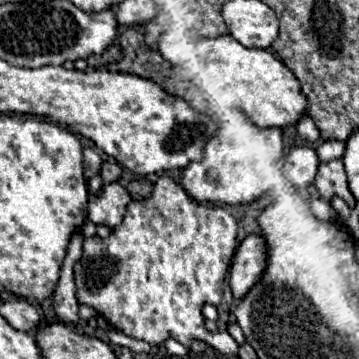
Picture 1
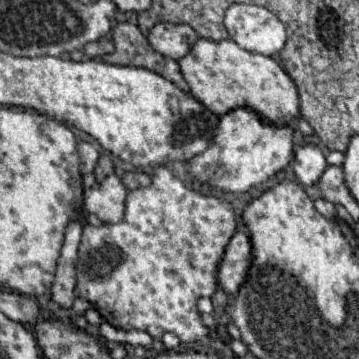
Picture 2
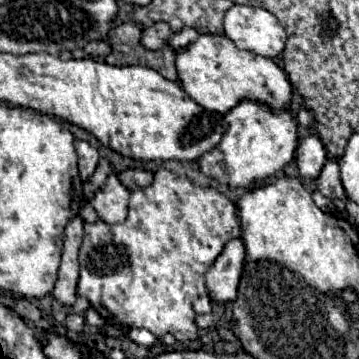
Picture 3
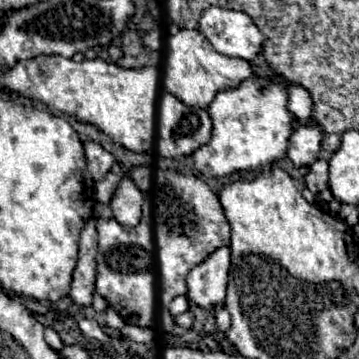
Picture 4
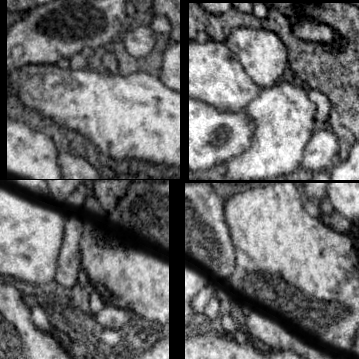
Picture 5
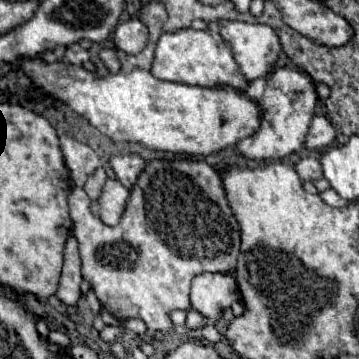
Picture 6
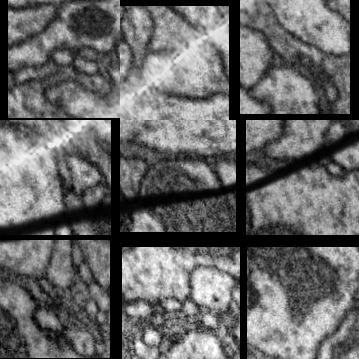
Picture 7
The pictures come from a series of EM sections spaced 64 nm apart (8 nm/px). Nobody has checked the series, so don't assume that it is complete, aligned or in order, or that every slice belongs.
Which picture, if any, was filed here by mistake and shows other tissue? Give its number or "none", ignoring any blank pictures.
none

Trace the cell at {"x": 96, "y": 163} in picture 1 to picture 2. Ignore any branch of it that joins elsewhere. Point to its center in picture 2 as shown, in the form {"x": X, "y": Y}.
{"x": 89, "y": 155}

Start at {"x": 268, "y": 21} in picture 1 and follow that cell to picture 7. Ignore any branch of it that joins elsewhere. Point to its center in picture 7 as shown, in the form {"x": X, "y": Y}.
{"x": 248, "y": 53}

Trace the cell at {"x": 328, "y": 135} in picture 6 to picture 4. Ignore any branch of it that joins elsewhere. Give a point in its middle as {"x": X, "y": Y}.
{"x": 304, "y": 147}

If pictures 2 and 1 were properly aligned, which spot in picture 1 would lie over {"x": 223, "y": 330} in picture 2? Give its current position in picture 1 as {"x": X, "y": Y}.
{"x": 227, "y": 337}

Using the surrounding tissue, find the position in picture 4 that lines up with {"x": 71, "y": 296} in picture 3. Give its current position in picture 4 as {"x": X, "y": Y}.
{"x": 87, "y": 298}

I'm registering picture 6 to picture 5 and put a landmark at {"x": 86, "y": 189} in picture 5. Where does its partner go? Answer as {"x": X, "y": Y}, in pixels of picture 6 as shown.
{"x": 107, "y": 170}

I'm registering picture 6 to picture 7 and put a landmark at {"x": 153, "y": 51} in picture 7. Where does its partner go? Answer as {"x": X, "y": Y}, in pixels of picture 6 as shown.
{"x": 164, "y": 30}

